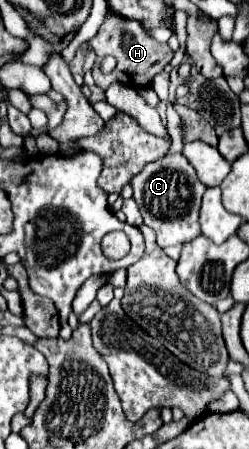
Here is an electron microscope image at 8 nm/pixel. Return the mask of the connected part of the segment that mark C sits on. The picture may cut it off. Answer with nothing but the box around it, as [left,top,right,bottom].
[131,153,207,261]

